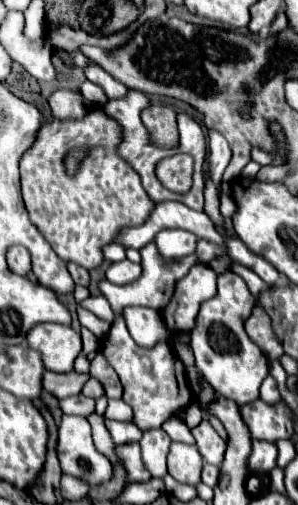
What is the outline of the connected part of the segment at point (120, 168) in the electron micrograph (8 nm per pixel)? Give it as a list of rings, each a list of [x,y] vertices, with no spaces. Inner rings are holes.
[[[94,108],[94,110],[90,110],[90,114],[84,120],[66,120],[66,122],[52,120],[52,122],[46,122],[40,128],[34,146],[20,160],[22,196],[24,196],[32,224],[44,234],[44,238],[54,246],[54,252],[62,260],[76,262],[78,266],[84,266],[86,270],[98,268],[102,264],[102,246],[110,244],[120,228],[144,224],[146,218],[150,216],[152,208],[154,208],[154,204],[148,200],[148,196],[142,188],[140,174],[116,154],[118,142],[120,142],[118,124],[114,120],[106,118],[102,114],[102,110]],[[80,144],[90,146],[92,152],[82,162],[82,170],[76,176],[68,176],[64,172],[64,166],[62,166],[64,152],[74,148],[74,146],[80,146]]]

